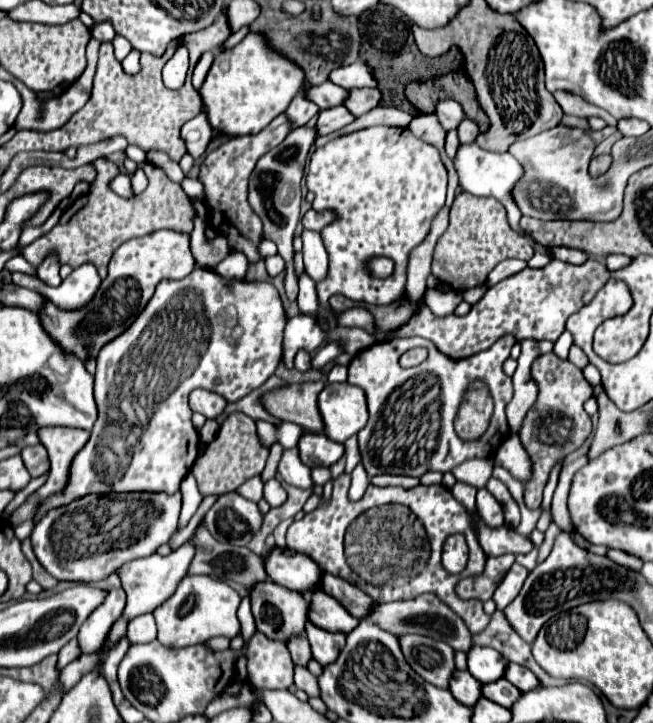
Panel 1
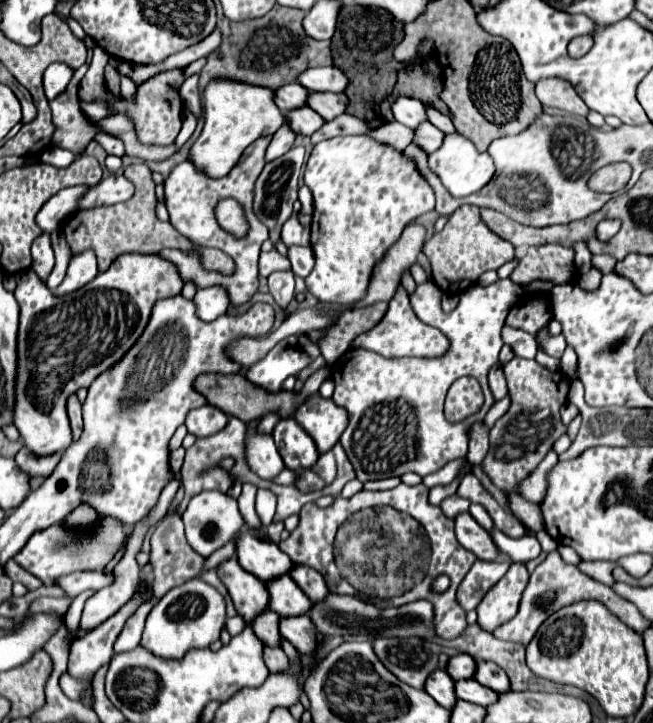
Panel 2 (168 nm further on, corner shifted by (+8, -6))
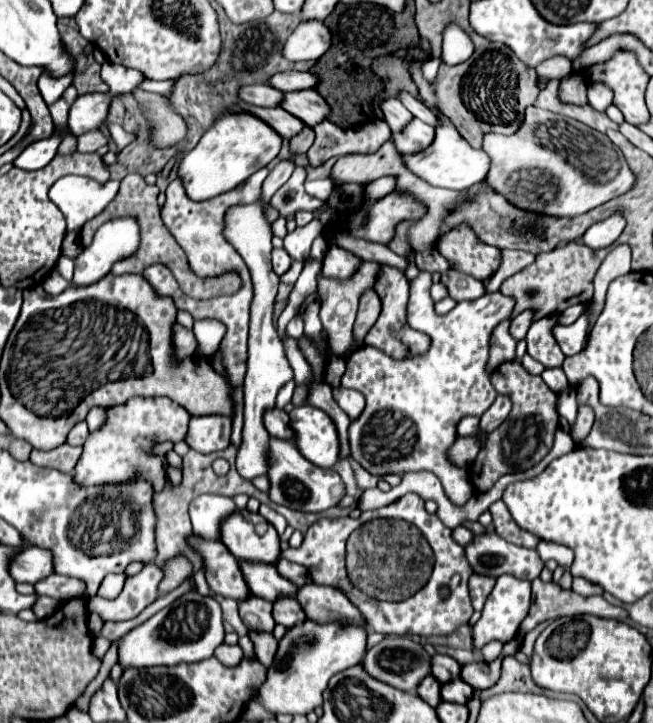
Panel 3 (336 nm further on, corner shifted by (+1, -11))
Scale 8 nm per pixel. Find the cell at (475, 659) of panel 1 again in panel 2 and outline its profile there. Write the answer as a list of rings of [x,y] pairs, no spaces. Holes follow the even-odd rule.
[[[457,654],[453,658],[449,658],[449,664],[447,664],[447,674],[451,674],[451,678],[457,682],[457,680],[471,680],[475,676],[475,670],[477,670],[477,662],[473,656],[469,654]]]

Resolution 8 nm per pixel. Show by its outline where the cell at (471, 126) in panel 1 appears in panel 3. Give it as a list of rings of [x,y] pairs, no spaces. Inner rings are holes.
[[[400,91],[398,93],[398,99],[402,101],[402,105],[414,115],[414,117],[418,117],[420,121],[424,121],[424,123],[428,123],[428,125],[436,125],[436,117],[432,115],[432,111],[420,101],[420,99],[416,99],[416,97],[412,97],[410,93],[406,93],[406,91]]]

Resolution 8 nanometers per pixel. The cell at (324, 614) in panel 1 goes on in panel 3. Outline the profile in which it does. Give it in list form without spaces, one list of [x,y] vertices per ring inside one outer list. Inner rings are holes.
[[[240,559],[238,565],[252,595],[274,601],[278,595],[294,595],[296,591],[296,585],[292,585],[288,579],[282,579],[276,567],[270,563],[250,563]]]

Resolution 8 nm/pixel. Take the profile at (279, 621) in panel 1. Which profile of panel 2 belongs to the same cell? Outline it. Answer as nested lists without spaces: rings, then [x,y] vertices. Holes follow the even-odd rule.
[[[229,558],[219,568],[219,578],[227,586],[237,614],[245,620],[245,624],[253,624],[253,620],[269,610],[269,592],[265,582],[259,582],[253,574],[247,574],[235,558]]]

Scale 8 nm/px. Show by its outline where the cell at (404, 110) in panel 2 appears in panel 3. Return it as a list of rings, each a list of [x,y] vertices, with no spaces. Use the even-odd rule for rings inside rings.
[[[396,97],[384,99],[380,103],[380,109],[384,113],[384,121],[392,131],[402,131],[402,127],[406,127],[406,123],[412,119],[410,111],[406,111],[406,107],[402,107],[402,103],[398,103]]]

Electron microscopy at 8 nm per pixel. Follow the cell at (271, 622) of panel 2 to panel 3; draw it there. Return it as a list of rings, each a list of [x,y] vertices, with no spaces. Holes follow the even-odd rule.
[[[248,595],[246,599],[238,601],[238,611],[240,611],[244,625],[248,629],[256,629],[256,631],[270,631],[272,633],[276,623],[270,615],[270,607],[272,607],[270,601],[256,597],[256,595]]]

